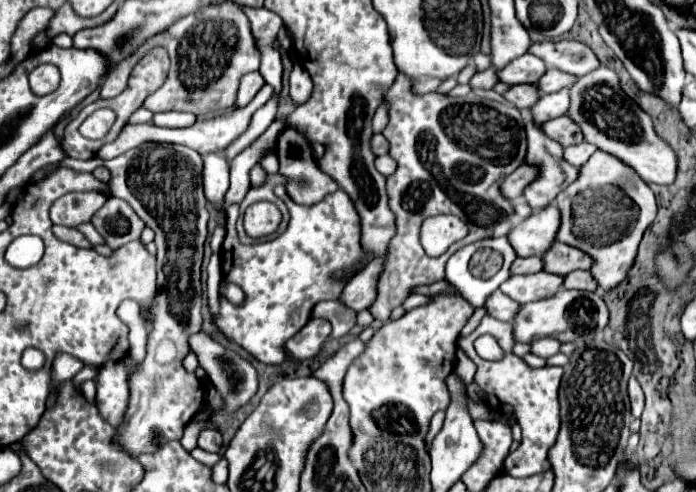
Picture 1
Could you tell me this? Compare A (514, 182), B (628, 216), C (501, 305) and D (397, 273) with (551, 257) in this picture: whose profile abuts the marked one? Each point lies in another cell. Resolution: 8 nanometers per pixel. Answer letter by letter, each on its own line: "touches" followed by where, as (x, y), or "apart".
A: apart
B: touches (578, 249)
C: apart
D: apart

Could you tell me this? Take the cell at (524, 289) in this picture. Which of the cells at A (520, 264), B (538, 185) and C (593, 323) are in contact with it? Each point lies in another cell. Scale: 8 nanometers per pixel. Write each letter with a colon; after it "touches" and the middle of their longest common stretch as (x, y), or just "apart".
A: touches (526, 273)
B: apart
C: touches (542, 298)

